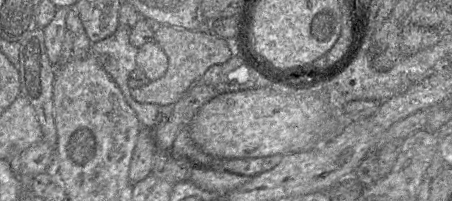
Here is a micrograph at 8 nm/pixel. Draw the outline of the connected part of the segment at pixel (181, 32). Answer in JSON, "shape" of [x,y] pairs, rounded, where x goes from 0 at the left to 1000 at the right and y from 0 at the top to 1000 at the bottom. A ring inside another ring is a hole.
{"shape":[[[451,114],[454,134],[445,134],[436,149],[416,149],[405,134],[385,134],[376,124],[354,124],[345,144],[341,204],[369,274],[372,343],[365,373],[354,393],[332,403],[330,418],[321,428],[290,448],[288,463],[303,507],[345,522],[385,522],[454,368],[460,338],[478,318],[493,318],[513,284],[502,199],[469,164],[460,144],[460,119],[465,114]]]}

